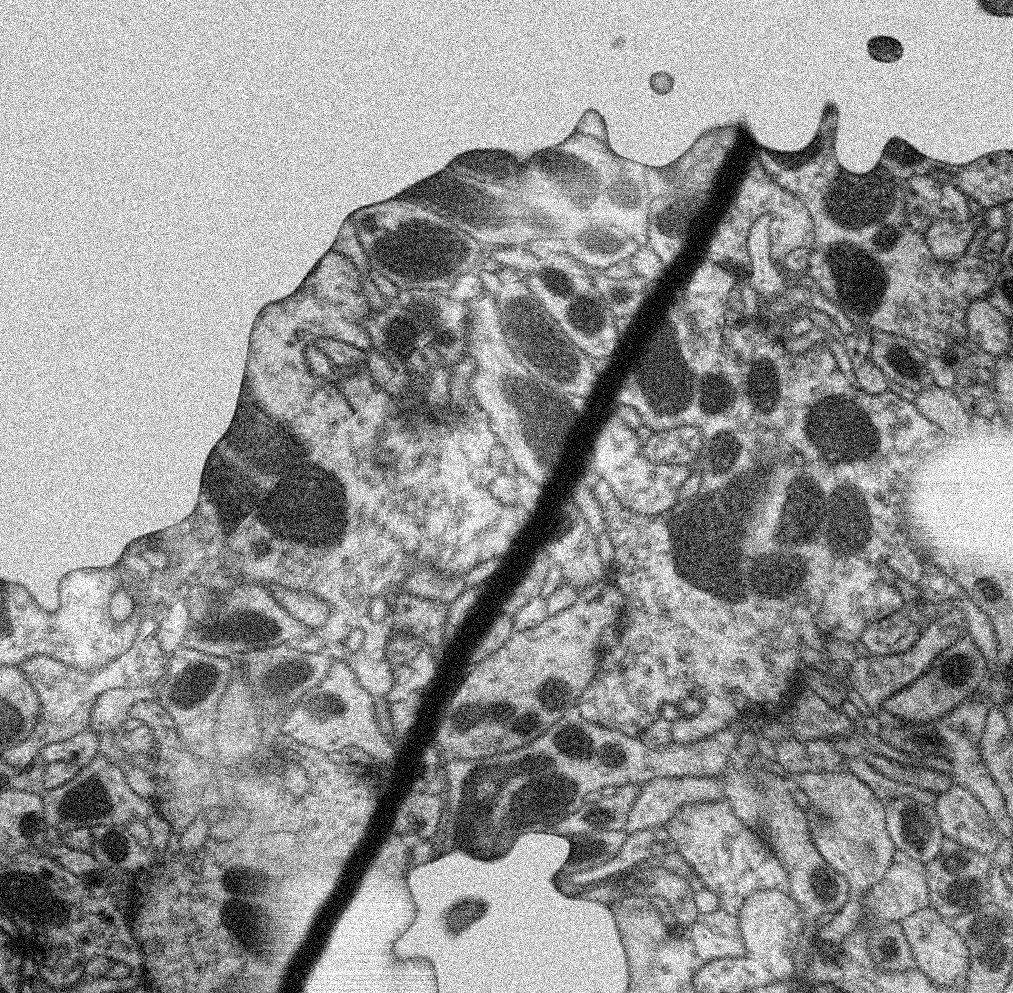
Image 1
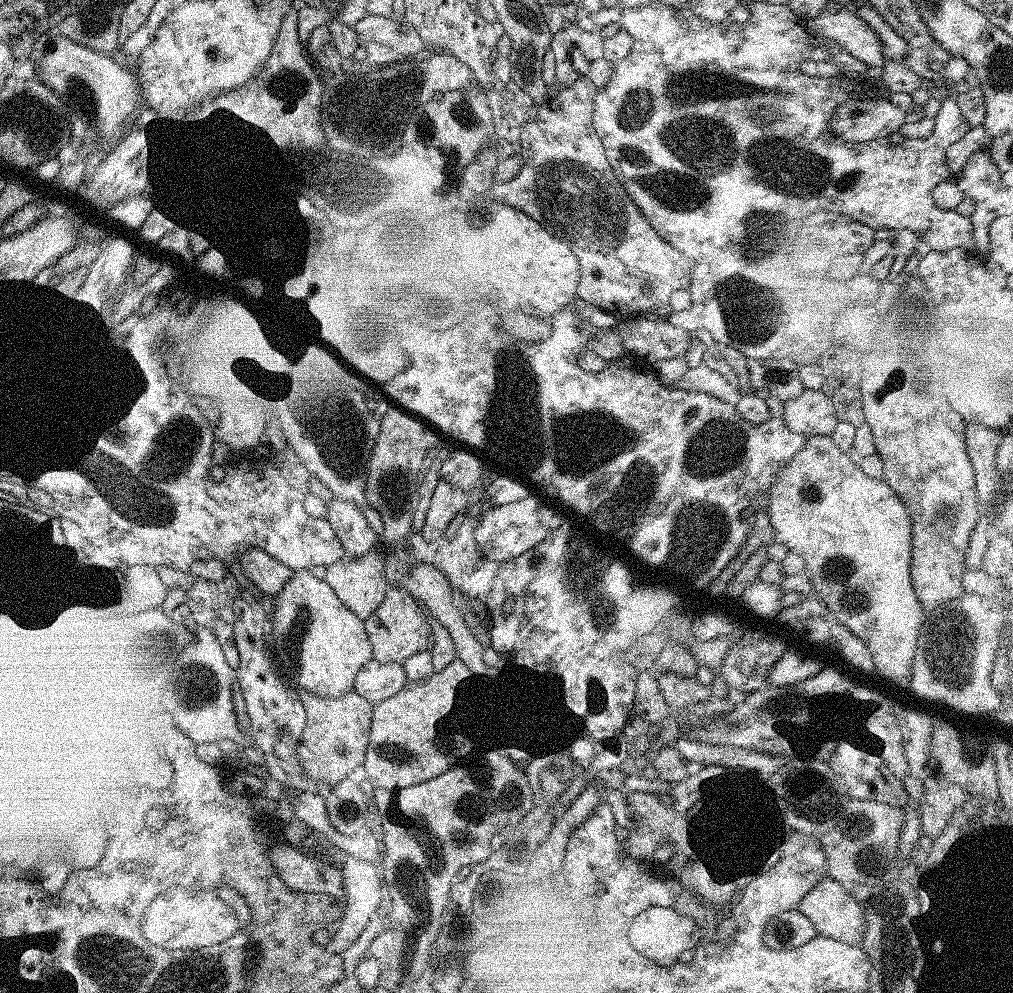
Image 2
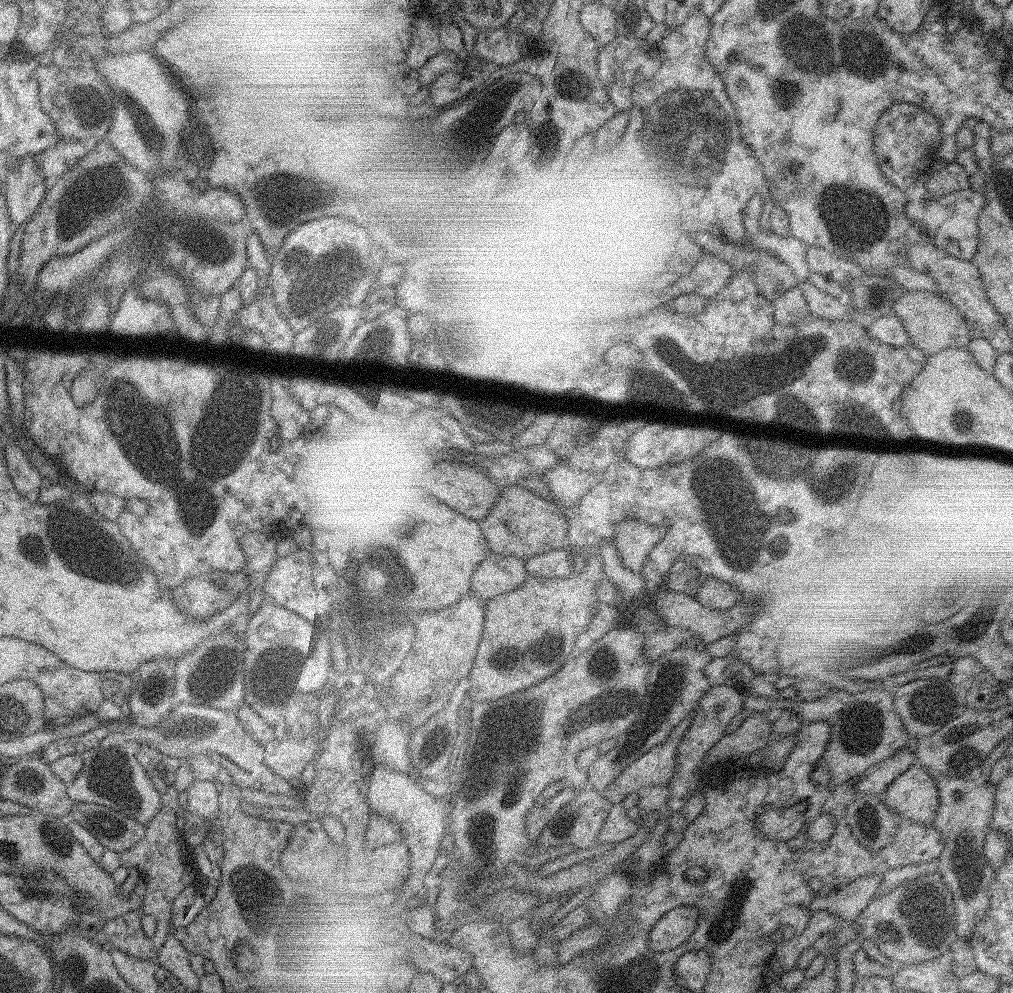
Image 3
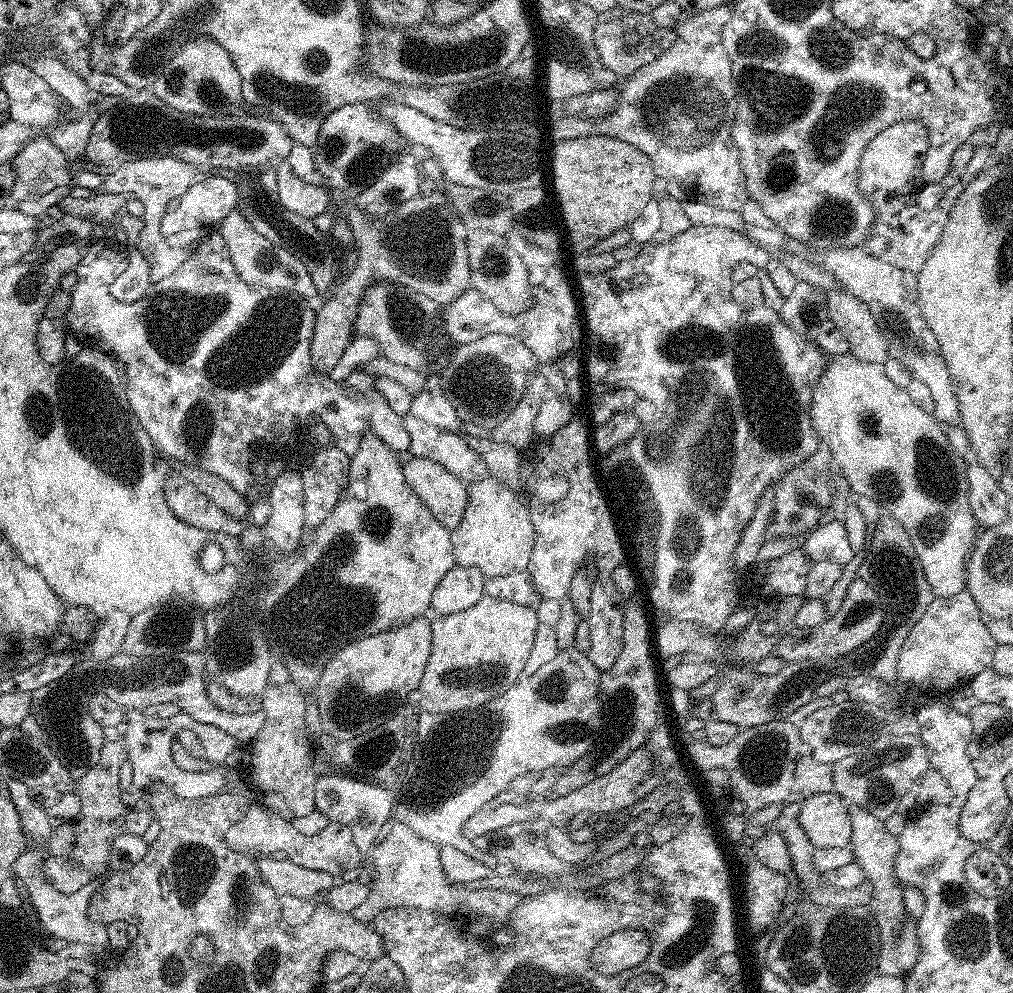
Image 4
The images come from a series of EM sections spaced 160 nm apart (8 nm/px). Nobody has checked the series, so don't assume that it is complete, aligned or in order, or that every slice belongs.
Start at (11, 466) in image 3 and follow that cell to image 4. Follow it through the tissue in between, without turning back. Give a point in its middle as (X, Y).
(253, 378)

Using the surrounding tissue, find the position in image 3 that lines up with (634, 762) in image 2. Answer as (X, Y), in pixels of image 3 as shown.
(771, 678)

